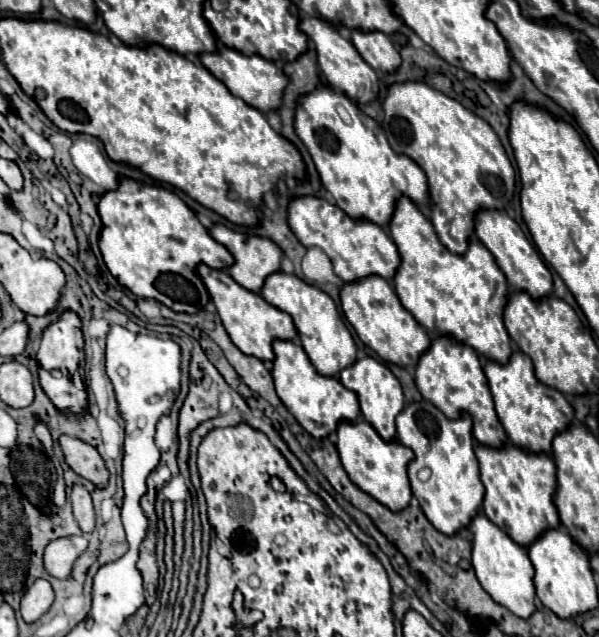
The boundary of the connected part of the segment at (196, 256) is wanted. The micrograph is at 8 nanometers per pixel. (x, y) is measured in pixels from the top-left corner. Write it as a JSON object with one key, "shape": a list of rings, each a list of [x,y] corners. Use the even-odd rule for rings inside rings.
{"shape":[[[121,178],[115,190],[101,196],[97,208],[103,222],[99,248],[109,272],[121,286],[129,288],[139,298],[153,298],[175,312],[193,314],[205,308],[209,294],[195,274],[195,266],[203,262],[223,270],[233,264],[233,256],[207,234],[203,224],[179,196],[159,186]]]}

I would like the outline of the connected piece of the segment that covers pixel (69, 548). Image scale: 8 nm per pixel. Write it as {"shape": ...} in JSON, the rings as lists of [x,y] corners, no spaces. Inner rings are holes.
{"shape":[[[67,536],[65,540],[53,540],[45,548],[45,568],[55,578],[69,578],[75,560],[87,550],[89,540],[85,536]]]}

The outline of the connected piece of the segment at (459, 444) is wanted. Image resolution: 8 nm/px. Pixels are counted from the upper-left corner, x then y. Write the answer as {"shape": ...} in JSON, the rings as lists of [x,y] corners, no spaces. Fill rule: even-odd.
{"shape":[[[427,400],[411,402],[397,416],[397,440],[415,452],[415,458],[409,462],[409,482],[411,482],[413,494],[419,500],[429,522],[439,532],[445,532],[449,536],[453,532],[465,528],[469,524],[469,520],[479,512],[481,496],[485,494],[485,488],[481,488],[481,478],[477,472],[477,458],[473,456],[471,418],[467,414],[461,414],[461,418],[451,420],[437,406],[433,406]]]}

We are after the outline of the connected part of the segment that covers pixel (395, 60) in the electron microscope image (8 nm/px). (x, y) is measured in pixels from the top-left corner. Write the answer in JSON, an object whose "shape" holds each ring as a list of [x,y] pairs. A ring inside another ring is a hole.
{"shape":[[[353,28],[351,42],[355,44],[355,48],[363,56],[363,60],[375,70],[393,72],[401,64],[399,50],[391,42],[391,38],[379,30],[363,32],[359,28]]]}

